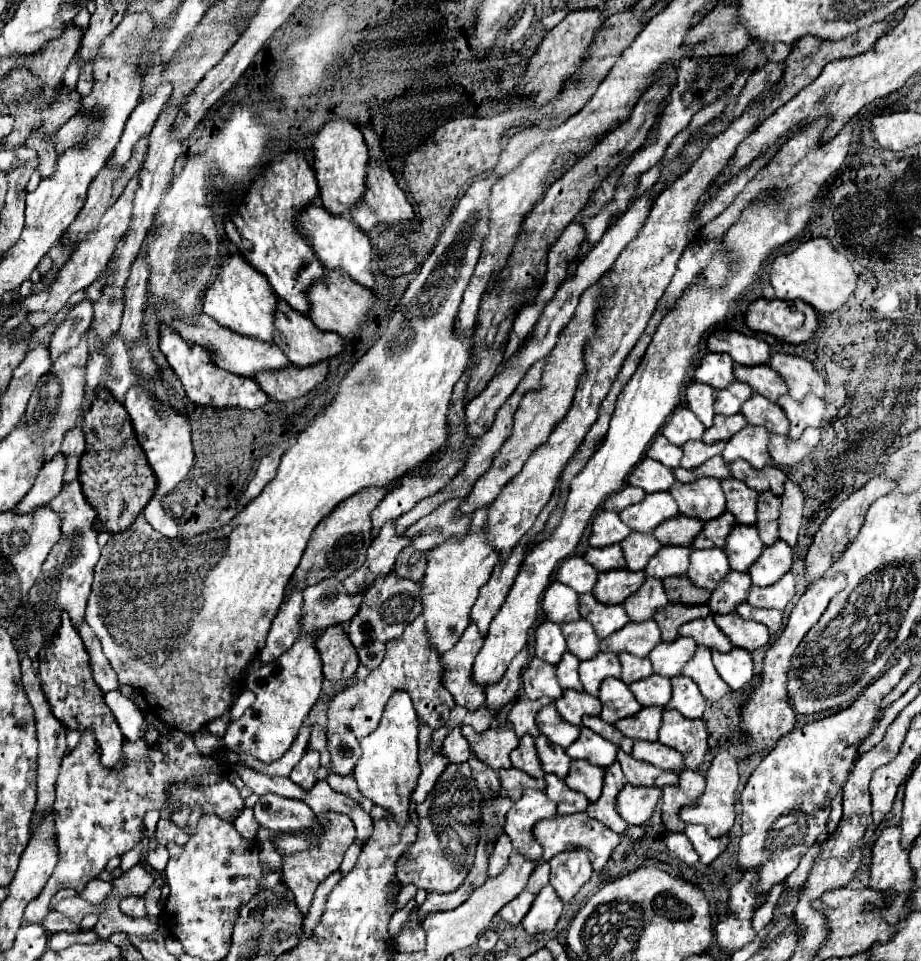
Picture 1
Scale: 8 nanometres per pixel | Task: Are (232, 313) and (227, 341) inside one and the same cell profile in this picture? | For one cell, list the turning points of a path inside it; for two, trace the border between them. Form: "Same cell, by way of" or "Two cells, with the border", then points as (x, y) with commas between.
Two cells, with the border (200, 312), (211, 316), (220, 326), (236, 334), (261, 340), (266, 344), (276, 344)

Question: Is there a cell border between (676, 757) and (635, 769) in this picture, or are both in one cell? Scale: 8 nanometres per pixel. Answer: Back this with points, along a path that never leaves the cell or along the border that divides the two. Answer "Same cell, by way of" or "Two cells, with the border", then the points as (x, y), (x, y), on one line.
Two cells, with the border (631, 754), (634, 758), (643, 760), (656, 768), (680, 772)

